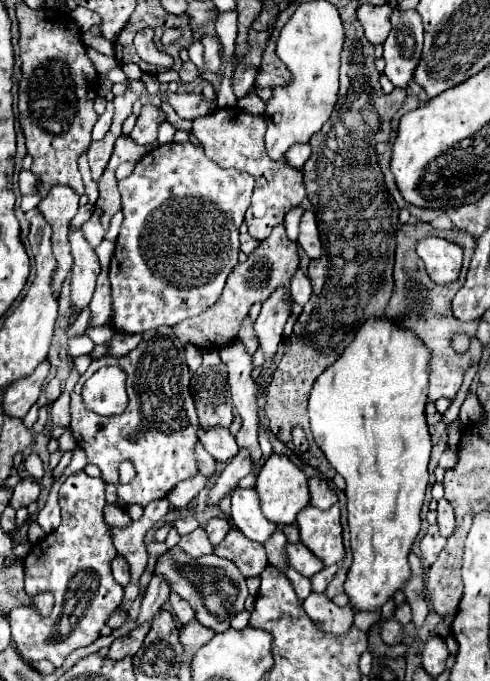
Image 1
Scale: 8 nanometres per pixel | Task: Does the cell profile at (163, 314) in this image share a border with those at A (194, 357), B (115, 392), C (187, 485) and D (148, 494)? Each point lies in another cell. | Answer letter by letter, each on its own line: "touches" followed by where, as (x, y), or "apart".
A: apart
B: apart
C: apart
D: touches (157, 328)

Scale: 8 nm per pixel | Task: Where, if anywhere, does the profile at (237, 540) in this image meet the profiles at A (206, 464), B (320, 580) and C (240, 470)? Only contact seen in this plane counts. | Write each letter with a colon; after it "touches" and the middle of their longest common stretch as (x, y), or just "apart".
A: apart
B: apart
C: apart

